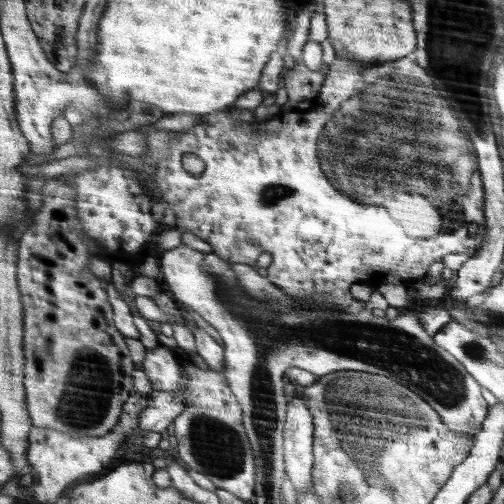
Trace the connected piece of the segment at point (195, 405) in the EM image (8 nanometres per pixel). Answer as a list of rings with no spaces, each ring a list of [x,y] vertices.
[[[159,345],[147,351],[143,368],[156,393],[184,390],[186,409],[174,421],[180,456],[192,468],[206,474],[216,487],[236,493],[241,500],[254,496],[255,453],[242,426],[242,405],[226,373],[206,367],[200,360],[186,359]]]

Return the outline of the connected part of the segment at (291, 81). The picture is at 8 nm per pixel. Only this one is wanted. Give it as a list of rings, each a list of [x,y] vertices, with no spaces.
[[[304,63],[297,64],[284,76],[288,100],[280,109],[281,114],[285,114],[296,109],[296,104],[302,100],[309,99],[314,101],[321,92],[325,82],[324,71],[308,70]]]

